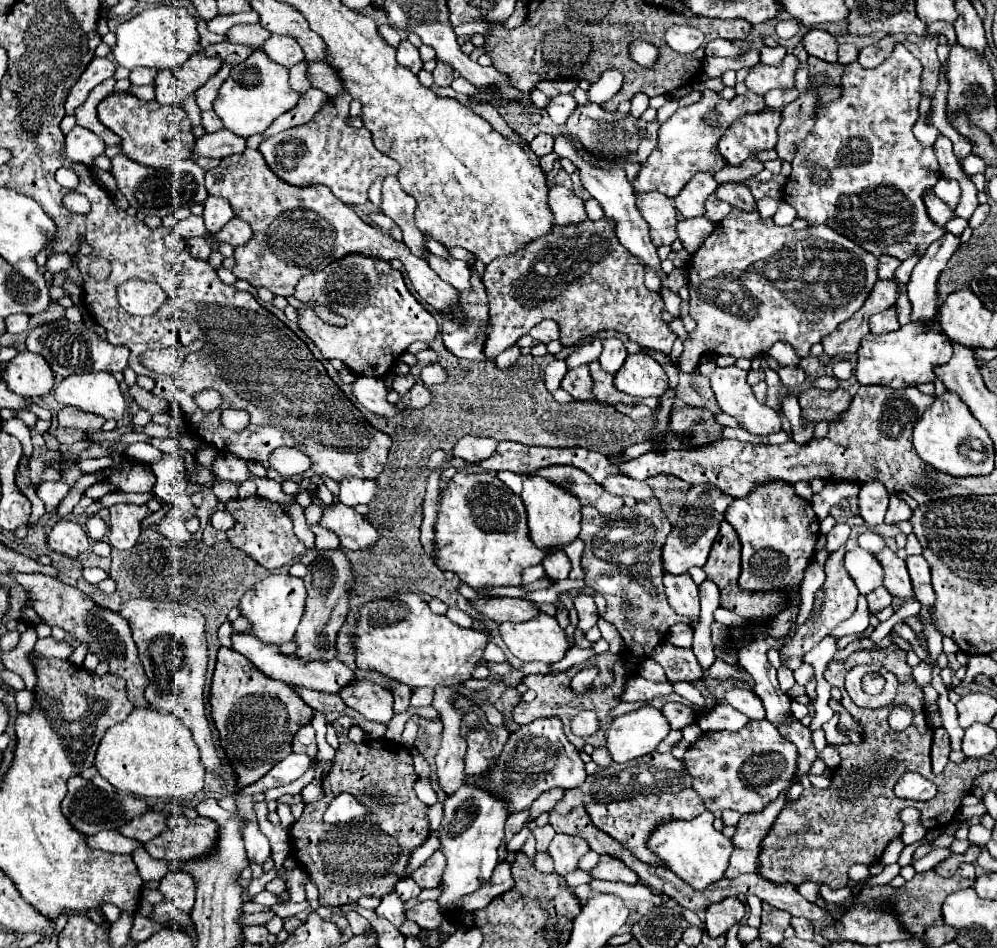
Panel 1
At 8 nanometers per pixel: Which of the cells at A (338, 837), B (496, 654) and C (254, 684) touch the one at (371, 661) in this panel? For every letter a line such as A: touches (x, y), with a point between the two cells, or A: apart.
A: apart
B: touches (484, 649)
C: apart

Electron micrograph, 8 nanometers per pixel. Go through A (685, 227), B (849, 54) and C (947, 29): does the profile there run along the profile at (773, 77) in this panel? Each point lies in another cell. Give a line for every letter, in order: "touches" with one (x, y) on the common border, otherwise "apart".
A: apart
B: apart
C: apart

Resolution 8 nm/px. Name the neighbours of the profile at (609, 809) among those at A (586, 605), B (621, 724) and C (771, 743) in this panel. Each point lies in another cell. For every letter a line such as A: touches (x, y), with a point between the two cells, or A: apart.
A: apart
B: apart
C: touches (701, 795)

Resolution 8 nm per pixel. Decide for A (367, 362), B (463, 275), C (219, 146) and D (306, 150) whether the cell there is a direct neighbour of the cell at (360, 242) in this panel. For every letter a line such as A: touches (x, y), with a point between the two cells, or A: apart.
A: touches (336, 260)
B: touches (442, 278)
C: touches (232, 154)
D: touches (300, 186)

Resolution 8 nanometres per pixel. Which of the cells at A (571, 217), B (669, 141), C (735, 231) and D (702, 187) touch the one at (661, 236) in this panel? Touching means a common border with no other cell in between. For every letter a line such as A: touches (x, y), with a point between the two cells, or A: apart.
A: apart
B: touches (655, 191)
C: apart
D: touches (674, 205)

